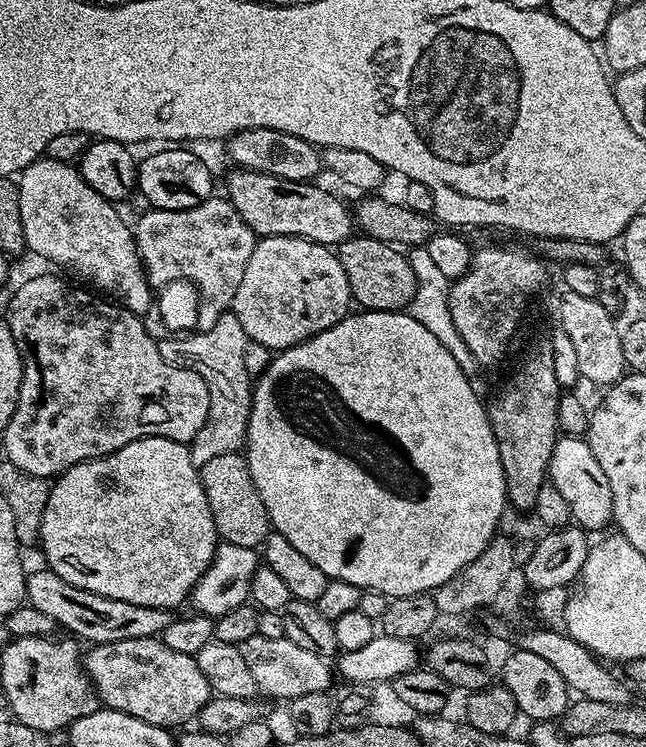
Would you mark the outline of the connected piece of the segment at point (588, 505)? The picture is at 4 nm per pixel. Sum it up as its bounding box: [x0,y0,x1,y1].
[548,435,614,534]

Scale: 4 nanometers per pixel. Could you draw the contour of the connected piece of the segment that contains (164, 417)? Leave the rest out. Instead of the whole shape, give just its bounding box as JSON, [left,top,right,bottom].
[2,276,210,478]

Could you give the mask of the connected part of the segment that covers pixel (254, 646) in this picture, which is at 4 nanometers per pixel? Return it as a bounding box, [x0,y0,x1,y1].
[239,636,334,702]

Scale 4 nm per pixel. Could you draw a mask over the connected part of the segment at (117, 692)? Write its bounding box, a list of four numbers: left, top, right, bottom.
[82,638,214,730]

